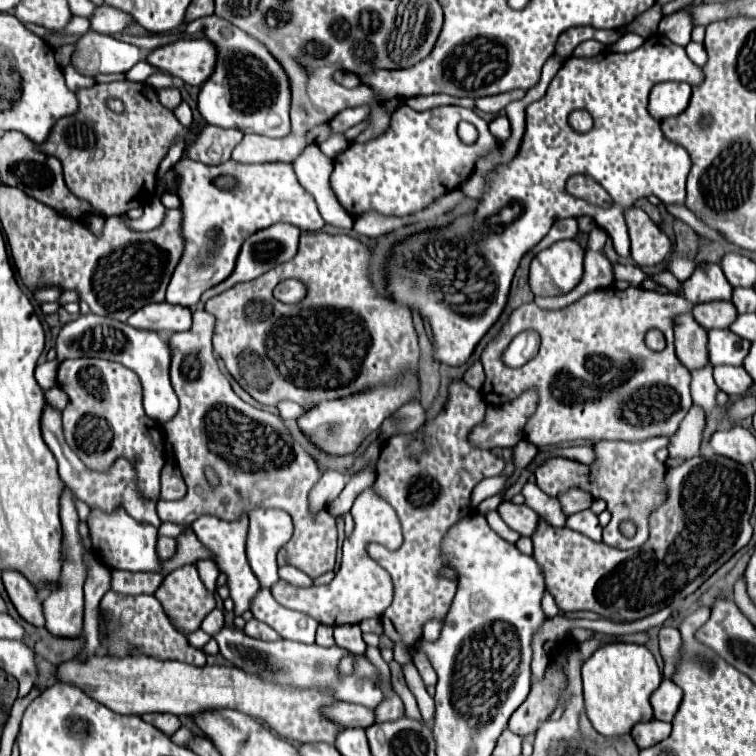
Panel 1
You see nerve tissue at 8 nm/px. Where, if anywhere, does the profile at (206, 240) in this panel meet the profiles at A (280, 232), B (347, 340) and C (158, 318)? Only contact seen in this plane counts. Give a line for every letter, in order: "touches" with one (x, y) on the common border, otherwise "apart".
A: touches (240, 249)
B: touches (311, 231)
C: touches (178, 304)

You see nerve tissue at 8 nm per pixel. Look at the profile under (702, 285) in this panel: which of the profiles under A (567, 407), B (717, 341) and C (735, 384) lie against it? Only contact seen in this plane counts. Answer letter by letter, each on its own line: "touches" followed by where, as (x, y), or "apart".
A: touches (684, 298)
B: apart
C: apart

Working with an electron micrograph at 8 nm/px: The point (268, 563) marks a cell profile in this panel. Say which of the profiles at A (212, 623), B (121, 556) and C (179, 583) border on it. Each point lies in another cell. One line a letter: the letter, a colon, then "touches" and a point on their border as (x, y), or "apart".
A: apart
B: apart
C: apart

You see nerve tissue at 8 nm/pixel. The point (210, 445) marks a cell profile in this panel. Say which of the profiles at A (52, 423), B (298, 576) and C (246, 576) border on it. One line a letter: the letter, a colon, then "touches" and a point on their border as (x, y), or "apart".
A: touches (156, 513)
B: touches (297, 568)
C: touches (218, 517)

